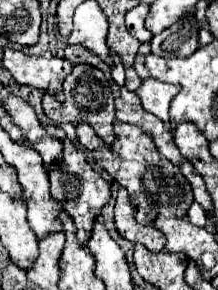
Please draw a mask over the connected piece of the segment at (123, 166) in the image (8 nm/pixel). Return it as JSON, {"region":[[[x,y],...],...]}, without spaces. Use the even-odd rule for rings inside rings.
{"region":[[[116,122],[114,132],[116,132],[116,142],[106,148],[106,144],[100,140],[96,150],[92,150],[92,158],[120,186],[124,186],[128,190],[136,222],[152,224],[156,220],[156,216],[166,216],[166,218],[186,216],[188,208],[194,202],[190,184],[172,162],[168,162],[164,156],[160,156],[152,136],[146,134],[144,130],[140,130],[138,126],[124,124],[124,122]]]}

